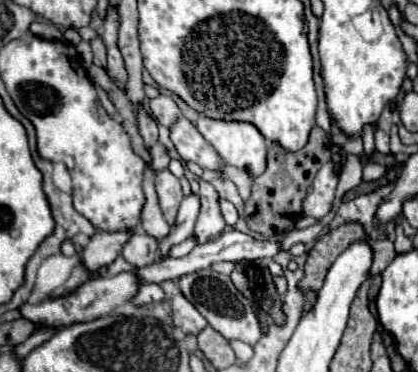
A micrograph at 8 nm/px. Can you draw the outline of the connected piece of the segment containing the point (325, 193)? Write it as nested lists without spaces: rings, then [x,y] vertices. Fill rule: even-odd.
[[[330,160],[318,170],[312,192],[302,200],[302,214],[312,216],[316,220],[324,218],[332,210],[336,186],[338,186],[338,170],[334,170],[334,162]]]

